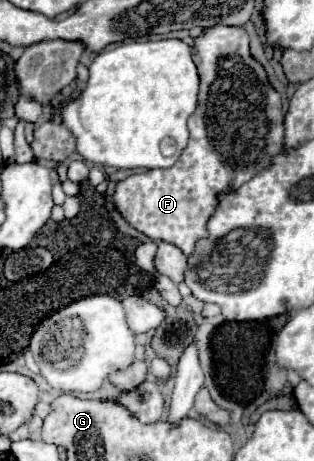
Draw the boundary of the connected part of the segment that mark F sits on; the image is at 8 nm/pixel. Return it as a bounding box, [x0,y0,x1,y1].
[114,26,284,254]

